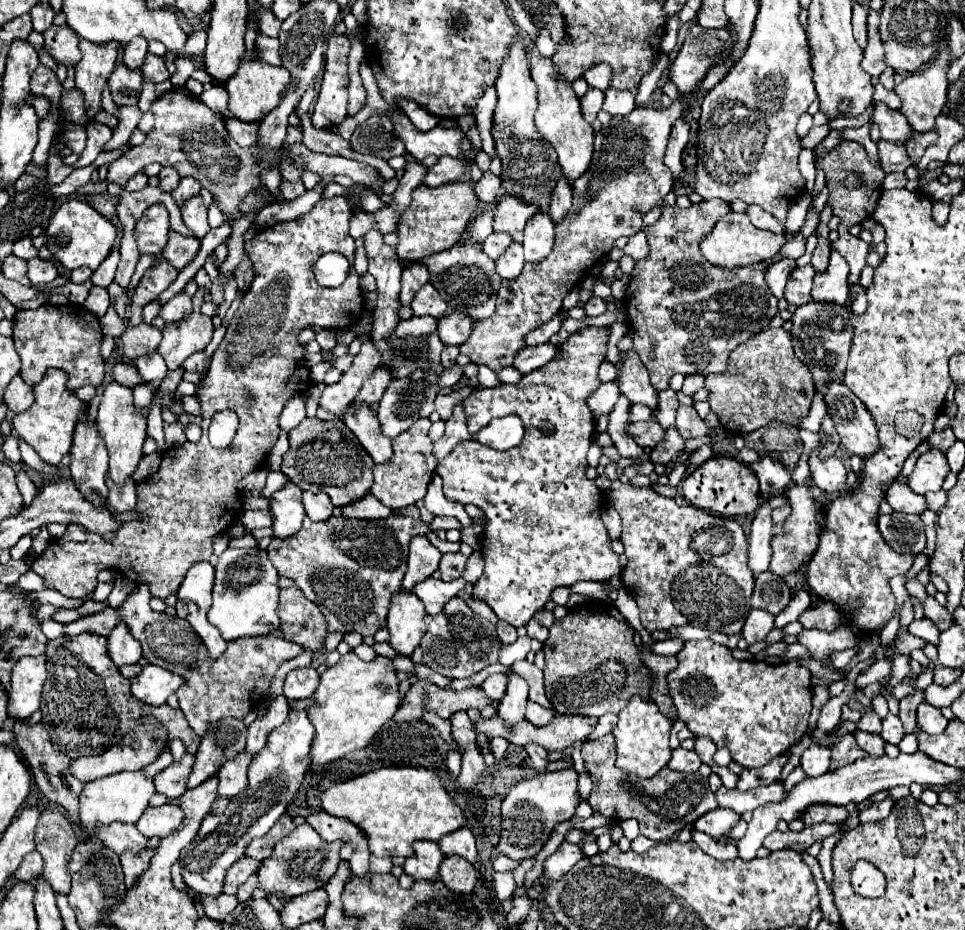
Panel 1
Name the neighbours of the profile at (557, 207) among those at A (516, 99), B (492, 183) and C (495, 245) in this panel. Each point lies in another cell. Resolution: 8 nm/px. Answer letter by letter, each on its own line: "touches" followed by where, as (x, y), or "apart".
A: touches (551, 192)
B: apart
C: apart

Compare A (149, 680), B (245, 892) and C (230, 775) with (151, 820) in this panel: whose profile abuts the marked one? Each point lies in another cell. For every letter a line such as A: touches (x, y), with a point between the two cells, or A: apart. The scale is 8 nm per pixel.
A: apart
B: apart
C: apart

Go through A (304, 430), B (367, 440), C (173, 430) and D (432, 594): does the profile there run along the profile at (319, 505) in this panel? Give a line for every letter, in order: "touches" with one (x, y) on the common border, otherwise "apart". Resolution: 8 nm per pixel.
A: touches (324, 492)
B: apart
C: apart
D: apart

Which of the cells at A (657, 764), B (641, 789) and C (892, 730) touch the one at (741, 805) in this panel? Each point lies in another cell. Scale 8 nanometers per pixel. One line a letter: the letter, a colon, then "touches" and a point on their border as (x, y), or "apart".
A: apart
B: touches (716, 800)
C: apart

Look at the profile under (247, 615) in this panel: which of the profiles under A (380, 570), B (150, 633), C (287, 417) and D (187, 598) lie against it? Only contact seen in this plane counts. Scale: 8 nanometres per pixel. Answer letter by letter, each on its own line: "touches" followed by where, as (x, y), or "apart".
A: touches (272, 563)
B: touches (247, 636)
C: apart
D: touches (210, 607)

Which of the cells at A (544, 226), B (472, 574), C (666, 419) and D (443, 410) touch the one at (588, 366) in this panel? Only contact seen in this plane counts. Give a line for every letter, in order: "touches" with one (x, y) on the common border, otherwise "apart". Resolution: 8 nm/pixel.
A: apart
B: touches (483, 566)
C: apart
D: touches (469, 394)

